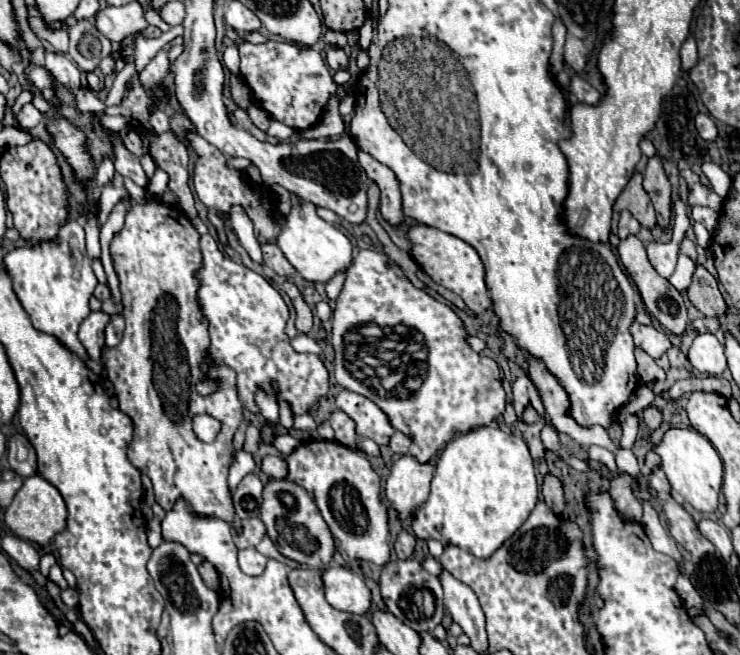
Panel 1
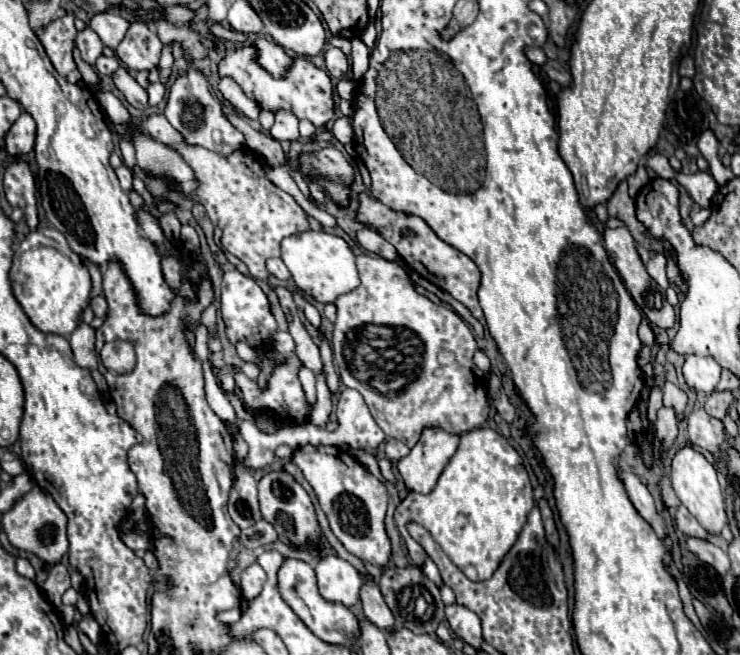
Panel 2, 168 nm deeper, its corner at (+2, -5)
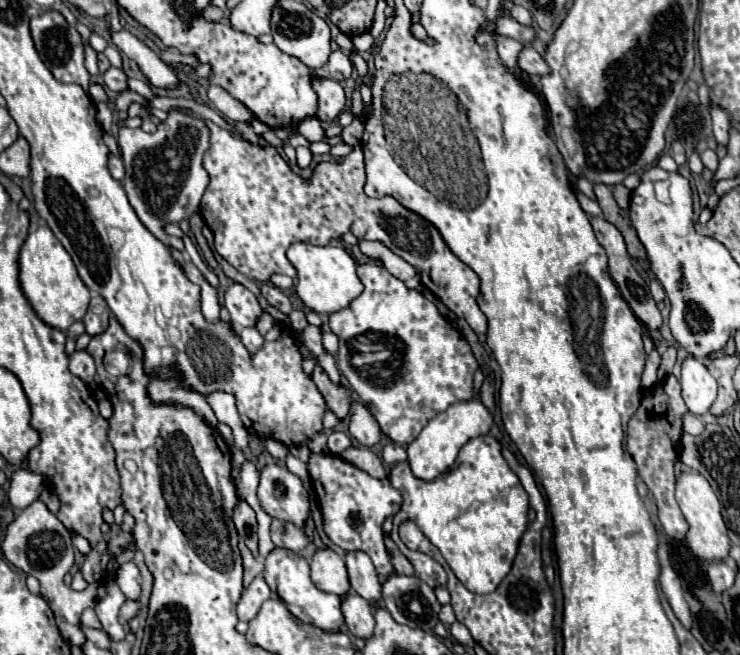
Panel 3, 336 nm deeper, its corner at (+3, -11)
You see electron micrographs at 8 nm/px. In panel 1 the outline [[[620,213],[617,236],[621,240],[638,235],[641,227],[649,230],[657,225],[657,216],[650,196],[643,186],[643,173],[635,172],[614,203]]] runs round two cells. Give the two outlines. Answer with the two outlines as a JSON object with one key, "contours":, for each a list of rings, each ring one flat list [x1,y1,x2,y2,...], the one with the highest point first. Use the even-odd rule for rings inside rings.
{"contours":[[[635,172,626,184,622,193,614,203,614,211,628,210,641,227,649,230,657,225,657,216,652,206,650,196,643,186,643,173]],[[628,210,621,211,619,220,617,236,620,237,621,240,638,235,638,231,640,231,641,228,640,222,632,216,632,213,629,213]]]}

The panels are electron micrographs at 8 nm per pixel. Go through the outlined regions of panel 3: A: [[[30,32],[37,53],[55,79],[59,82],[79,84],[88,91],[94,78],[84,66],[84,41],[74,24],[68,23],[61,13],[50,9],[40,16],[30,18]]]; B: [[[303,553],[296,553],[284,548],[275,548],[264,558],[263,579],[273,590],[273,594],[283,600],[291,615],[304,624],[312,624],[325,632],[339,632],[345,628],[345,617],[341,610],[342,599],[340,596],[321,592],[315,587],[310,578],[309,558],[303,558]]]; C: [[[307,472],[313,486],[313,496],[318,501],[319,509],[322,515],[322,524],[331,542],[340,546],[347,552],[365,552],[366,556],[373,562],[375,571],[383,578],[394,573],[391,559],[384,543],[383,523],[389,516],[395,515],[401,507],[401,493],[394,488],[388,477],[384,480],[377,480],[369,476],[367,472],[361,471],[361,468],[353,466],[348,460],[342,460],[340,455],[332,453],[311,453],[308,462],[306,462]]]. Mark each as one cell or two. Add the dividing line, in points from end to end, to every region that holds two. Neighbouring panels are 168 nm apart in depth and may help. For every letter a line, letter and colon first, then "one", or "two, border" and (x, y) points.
A: one
B: one
C: one

